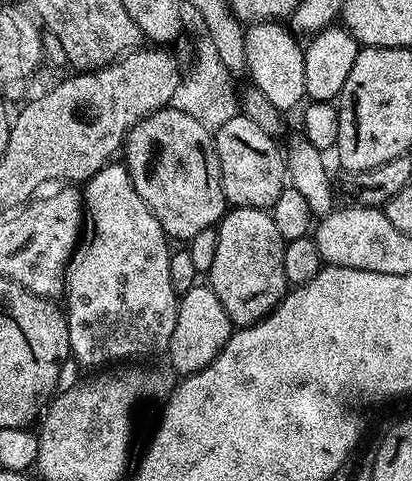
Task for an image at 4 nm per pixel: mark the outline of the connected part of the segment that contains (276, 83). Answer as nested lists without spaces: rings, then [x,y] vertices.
[[[275,19],[256,21],[248,24],[245,29],[245,59],[247,60],[245,69],[246,72],[251,72],[250,84],[260,89],[265,99],[269,99],[269,103],[273,103],[273,107],[277,107],[280,111],[287,111],[295,104],[298,106],[307,97],[303,62],[304,46],[301,41],[299,45],[294,35],[296,36],[286,24]]]

